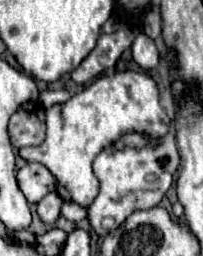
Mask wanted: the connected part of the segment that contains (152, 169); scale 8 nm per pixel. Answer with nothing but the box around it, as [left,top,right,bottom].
[88,134,180,234]

